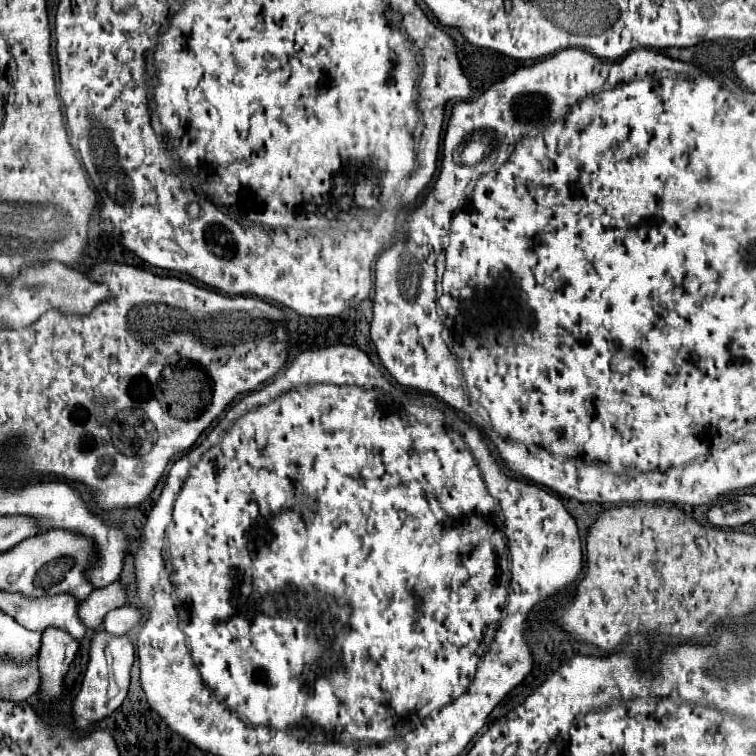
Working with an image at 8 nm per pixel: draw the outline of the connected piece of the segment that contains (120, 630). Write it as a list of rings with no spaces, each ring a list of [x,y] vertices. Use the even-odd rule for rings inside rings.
[[[120,606],[120,608],[110,610],[104,616],[102,628],[112,636],[122,636],[122,634],[128,634],[138,624],[138,620],[140,620],[140,612],[136,608]]]

